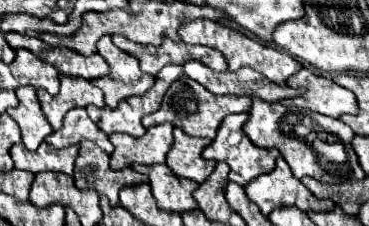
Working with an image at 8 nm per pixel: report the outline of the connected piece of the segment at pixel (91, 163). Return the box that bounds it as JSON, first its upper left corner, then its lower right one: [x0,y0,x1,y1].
[73,141,147,207]

